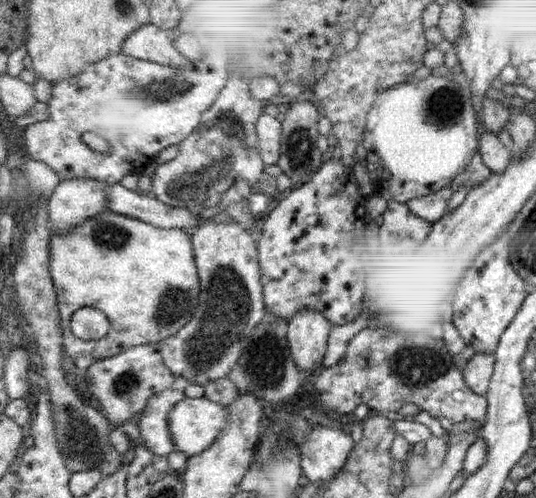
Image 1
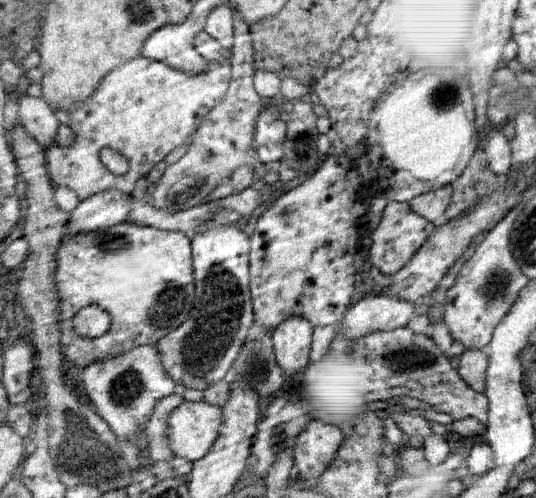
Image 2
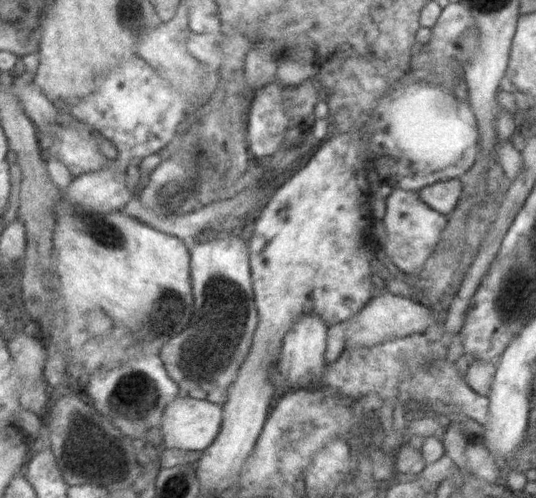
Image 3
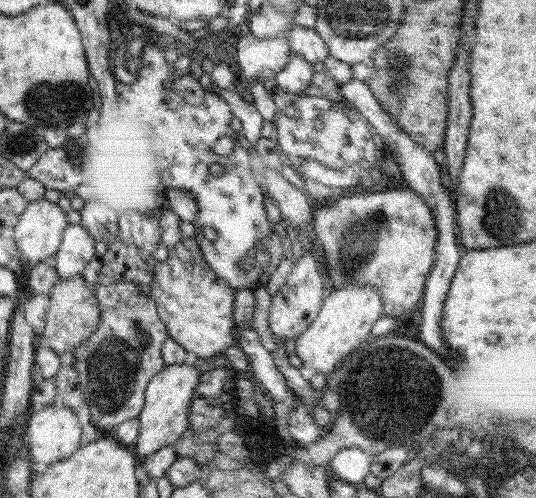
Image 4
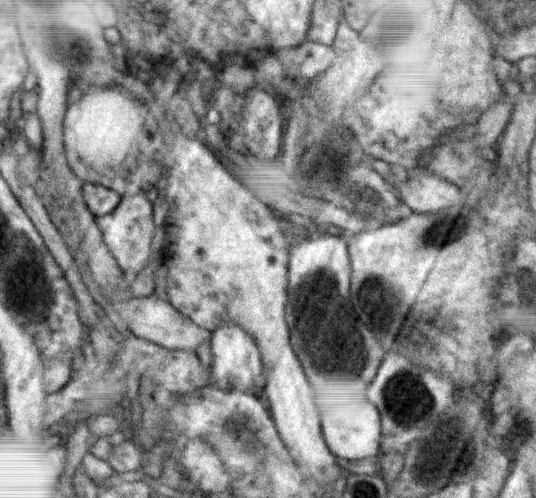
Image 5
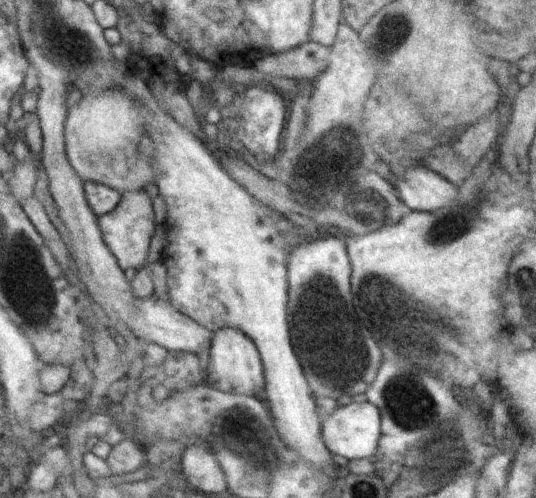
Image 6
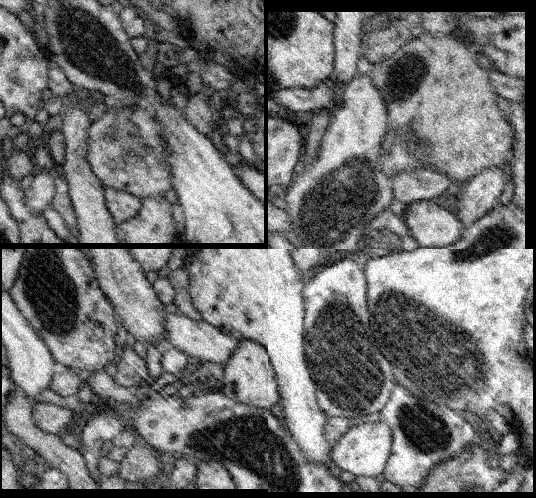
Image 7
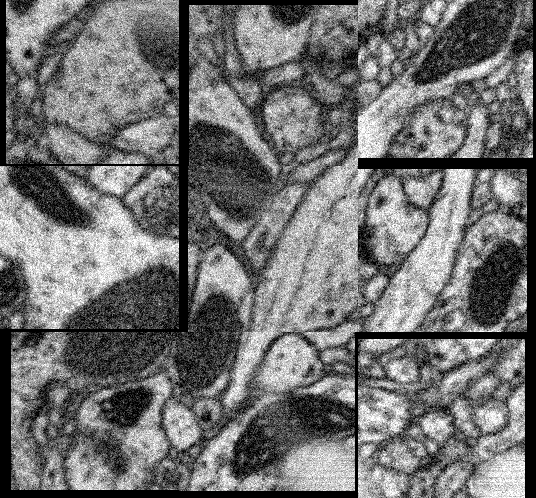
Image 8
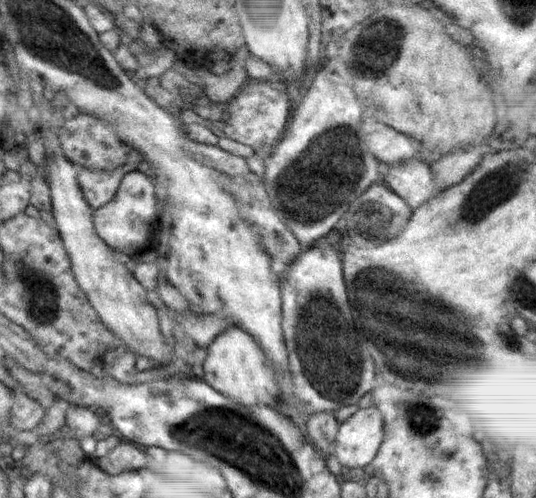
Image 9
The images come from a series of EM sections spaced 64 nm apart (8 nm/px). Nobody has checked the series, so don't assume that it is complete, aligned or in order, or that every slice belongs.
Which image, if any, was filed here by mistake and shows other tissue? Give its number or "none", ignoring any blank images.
4

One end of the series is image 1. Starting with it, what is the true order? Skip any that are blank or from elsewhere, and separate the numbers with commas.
1, 2, 3, 5, 6, 7, 8, 9

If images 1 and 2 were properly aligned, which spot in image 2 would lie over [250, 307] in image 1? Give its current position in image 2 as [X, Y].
[241, 307]

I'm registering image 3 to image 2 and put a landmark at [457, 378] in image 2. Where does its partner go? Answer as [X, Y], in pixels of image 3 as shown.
[463, 383]

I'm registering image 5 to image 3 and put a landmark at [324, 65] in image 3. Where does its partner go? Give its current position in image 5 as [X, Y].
[212, 72]

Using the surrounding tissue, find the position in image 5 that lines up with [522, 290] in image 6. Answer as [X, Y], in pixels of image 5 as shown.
[522, 290]

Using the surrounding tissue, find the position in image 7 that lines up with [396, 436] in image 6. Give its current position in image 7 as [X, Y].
[406, 456]

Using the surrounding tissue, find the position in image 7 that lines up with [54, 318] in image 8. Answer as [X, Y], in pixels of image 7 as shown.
[499, 338]

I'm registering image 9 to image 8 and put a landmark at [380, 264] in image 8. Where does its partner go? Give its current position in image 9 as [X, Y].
[138, 253]

